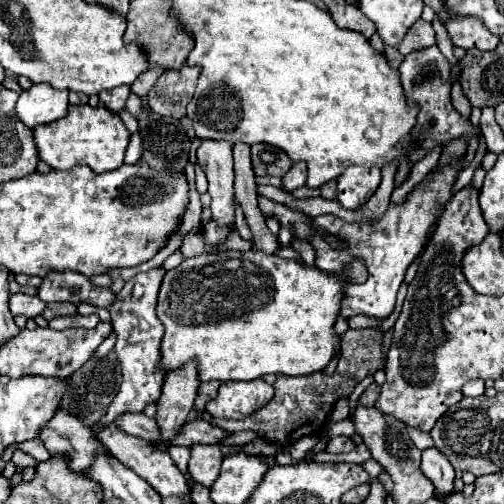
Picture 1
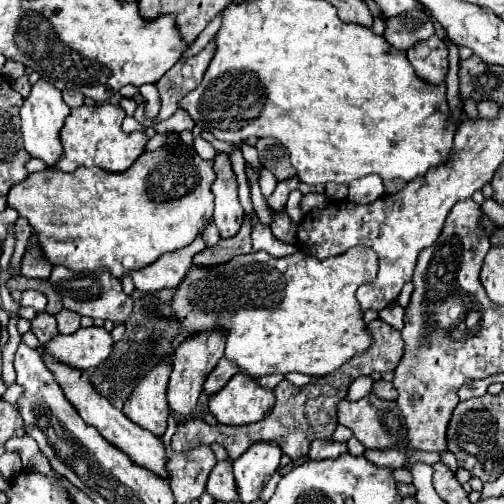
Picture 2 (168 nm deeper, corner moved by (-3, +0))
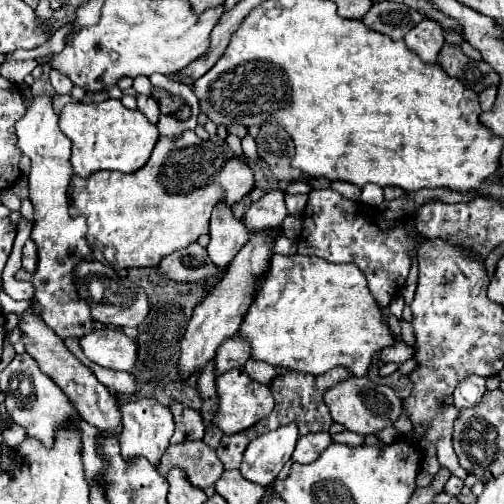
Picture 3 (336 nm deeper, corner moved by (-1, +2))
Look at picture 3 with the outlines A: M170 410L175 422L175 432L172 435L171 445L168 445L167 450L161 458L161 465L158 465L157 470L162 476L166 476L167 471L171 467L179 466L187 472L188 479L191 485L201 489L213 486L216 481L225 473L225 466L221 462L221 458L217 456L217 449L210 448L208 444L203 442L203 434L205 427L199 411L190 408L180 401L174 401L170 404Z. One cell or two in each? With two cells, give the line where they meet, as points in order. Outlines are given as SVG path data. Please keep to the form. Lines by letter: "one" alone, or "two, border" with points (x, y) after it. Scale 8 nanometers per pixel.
A: two, border (202, 440), (198, 439), (171, 444)

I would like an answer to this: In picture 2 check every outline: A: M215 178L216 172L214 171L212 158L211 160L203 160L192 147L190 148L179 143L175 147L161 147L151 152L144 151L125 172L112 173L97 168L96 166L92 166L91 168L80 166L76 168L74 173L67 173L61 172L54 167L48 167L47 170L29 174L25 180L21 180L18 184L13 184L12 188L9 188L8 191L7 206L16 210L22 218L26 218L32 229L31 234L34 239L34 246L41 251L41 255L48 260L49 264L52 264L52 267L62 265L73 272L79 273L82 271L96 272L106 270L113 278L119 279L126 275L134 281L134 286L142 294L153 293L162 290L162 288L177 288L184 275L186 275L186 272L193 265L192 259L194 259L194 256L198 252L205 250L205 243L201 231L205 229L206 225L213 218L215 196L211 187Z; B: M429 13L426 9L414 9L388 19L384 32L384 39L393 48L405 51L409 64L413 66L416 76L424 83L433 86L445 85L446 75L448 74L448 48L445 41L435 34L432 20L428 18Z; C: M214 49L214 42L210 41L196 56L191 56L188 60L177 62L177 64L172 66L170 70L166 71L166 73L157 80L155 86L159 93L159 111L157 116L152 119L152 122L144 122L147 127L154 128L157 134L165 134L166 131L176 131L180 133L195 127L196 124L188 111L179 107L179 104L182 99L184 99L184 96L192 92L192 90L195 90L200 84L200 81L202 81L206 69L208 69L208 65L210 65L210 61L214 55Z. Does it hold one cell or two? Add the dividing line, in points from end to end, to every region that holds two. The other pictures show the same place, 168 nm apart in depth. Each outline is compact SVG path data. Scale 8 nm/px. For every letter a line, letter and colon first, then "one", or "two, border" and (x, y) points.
A: two, border (200, 233), (190, 243), (173, 251), (163, 253), (142, 268), (131, 269), (126, 274)
B: two, border (434, 32), (430, 37), (417, 41), (405, 51)
C: two, border (179, 108), (165, 119), (152, 127)

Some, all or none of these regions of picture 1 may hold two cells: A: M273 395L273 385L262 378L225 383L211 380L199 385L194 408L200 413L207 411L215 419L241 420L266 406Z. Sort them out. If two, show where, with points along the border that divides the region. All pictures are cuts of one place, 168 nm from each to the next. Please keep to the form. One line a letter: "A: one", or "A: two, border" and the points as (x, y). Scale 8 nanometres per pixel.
A: two, border (221, 383), (216, 395), (205, 405), (205, 410)

